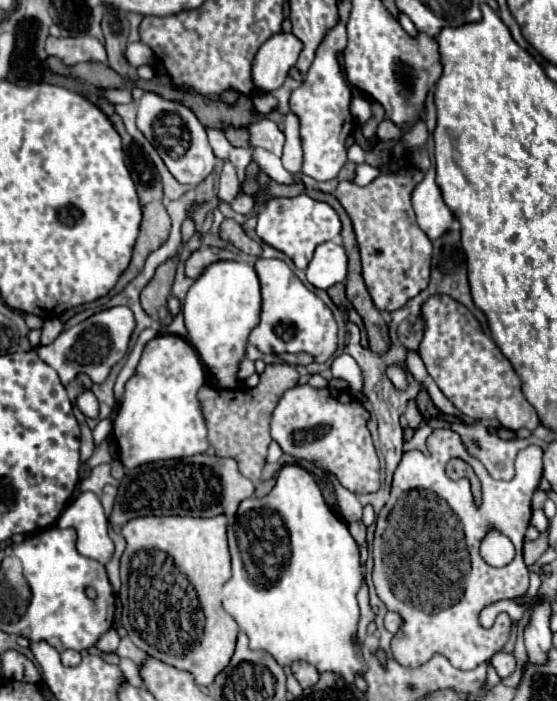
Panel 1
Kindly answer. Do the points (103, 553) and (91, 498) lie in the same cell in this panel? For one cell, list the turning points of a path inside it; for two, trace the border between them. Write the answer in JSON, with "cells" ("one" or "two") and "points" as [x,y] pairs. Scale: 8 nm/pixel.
{"cells":"one","points":[[91,530]]}

